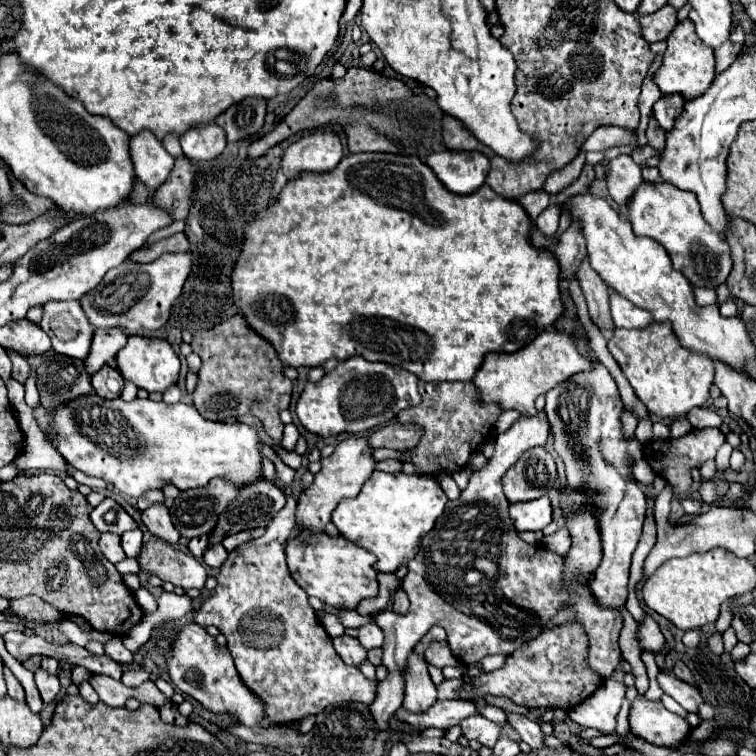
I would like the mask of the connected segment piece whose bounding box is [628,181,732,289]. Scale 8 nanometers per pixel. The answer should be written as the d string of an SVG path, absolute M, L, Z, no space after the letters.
M642 183L628 205L628 217L636 235L646 235L656 239L668 251L674 269L684 273L684 277L694 287L716 289L732 271L730 245L710 229L702 217L698 199L692 191L682 191L670 183Z

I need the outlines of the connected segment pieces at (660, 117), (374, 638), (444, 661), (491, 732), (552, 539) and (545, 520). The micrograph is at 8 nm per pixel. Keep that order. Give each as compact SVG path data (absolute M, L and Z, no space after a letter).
M662 95L654 103L654 119L660 123L664 131L670 131L674 125L674 119L682 113L684 99L680 95Z
M366 623L366 625L358 627L358 641L360 641L366 649L382 647L384 635L382 635L382 631L380 631L374 623Z
M432 641L426 651L424 651L424 657L430 665L436 665L436 667L446 667L446 665L456 665L456 657L452 657L452 651L448 647L448 643L444 641Z
M470 715L468 719L464 719L464 723L460 723L460 729L466 739L478 741L480 745L486 745L486 747L494 747L494 743L500 737L500 731L502 731L502 727L494 725L492 721L484 719L482 715Z
M564 527L564 531L556 531L554 535L548 537L548 549L552 553L558 553L558 555L566 555L568 549L570 549L570 535L568 535L568 529Z
M540 497L526 503L510 505L510 519L516 531L540 531L552 521L552 507L548 497Z

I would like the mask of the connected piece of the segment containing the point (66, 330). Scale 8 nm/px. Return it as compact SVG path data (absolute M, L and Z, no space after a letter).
M78 301L44 303L40 327L48 333L56 353L74 359L88 355L94 327L88 323Z

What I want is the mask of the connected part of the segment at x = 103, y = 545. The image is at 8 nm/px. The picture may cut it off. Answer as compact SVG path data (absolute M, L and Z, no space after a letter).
M102 533L100 535L100 541L98 541L104 557L110 561L110 563L118 563L122 559L126 559L124 551L122 551L122 545L120 545L120 537L114 535L114 533Z

